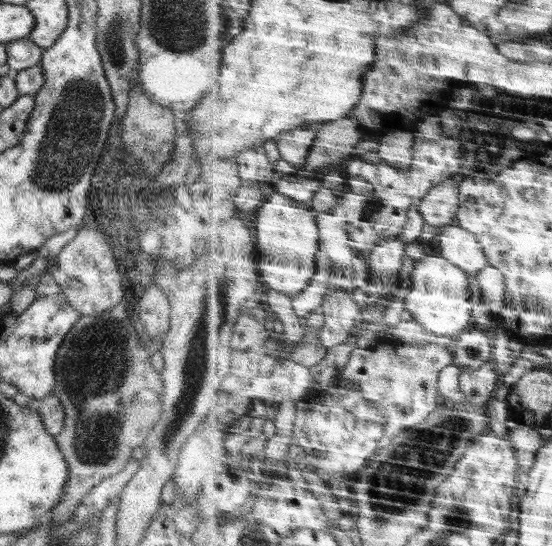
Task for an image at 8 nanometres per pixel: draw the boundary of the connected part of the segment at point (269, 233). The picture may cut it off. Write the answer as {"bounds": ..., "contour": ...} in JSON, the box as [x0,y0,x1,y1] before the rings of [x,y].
{"bounds":[258,189,321,298],"contour":[[[272,189],[258,211],[258,242],[262,262],[259,270],[264,289],[272,288],[296,298],[310,286],[317,273],[317,256],[321,249],[321,230],[317,214],[306,204]]]}

